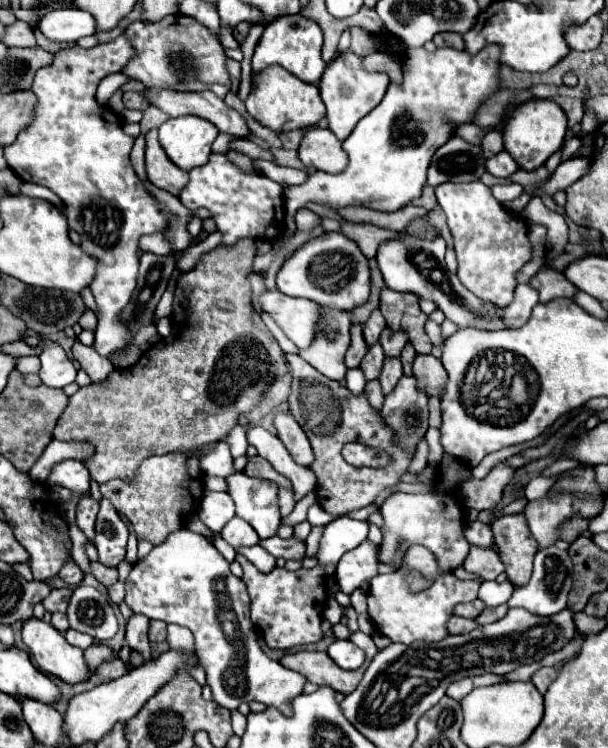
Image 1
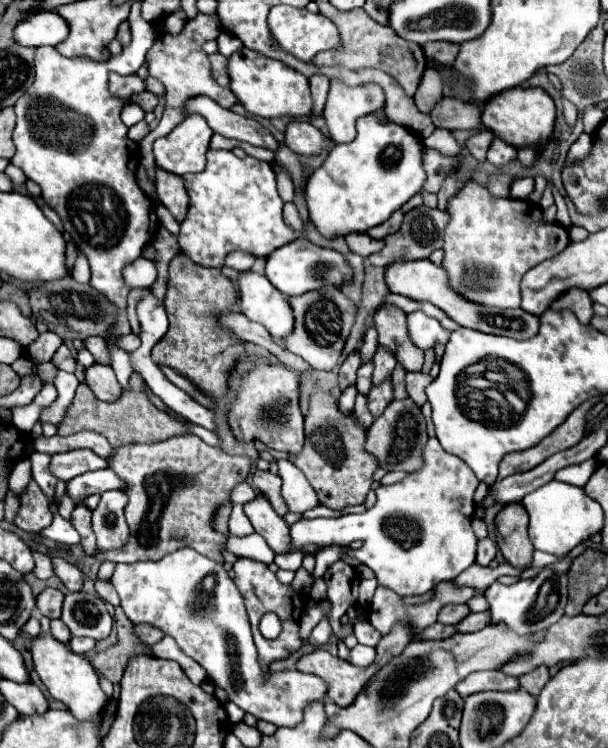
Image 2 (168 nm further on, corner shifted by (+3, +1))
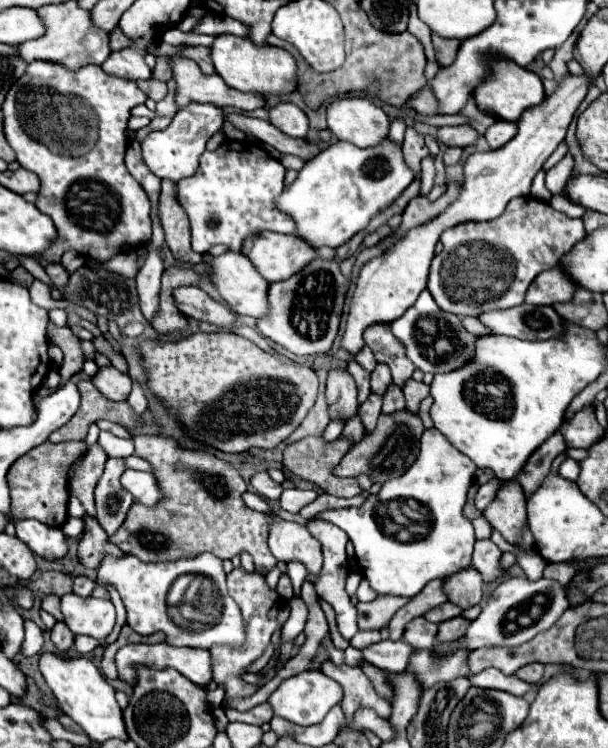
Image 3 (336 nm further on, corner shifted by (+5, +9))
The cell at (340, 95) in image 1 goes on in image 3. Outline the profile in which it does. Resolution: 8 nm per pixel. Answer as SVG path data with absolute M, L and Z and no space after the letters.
M332 98L330 104L326 106L326 116L328 116L328 128L338 140L352 142L354 146L360 148L376 146L388 134L390 126L386 112L368 98Z

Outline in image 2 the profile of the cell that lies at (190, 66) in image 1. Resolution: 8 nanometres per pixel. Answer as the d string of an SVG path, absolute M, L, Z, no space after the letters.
M198 14L194 20L186 22L186 26L184 26L180 36L158 36L158 40L152 46L152 50L146 56L148 58L150 76L158 78L166 86L166 110L164 110L164 116L158 122L158 126L140 142L140 152L142 152L140 164L146 168L152 186L156 186L156 164L154 164L154 158L152 158L152 144L154 144L156 138L170 134L172 128L176 128L182 122L184 104L190 98L194 98L194 96L208 96L214 102L218 102L222 108L232 108L238 102L238 98L234 98L230 88L222 88L216 82L212 82L208 56L200 50L206 40L216 40L218 34L220 34L220 22L218 22L216 14L210 14L210 16Z

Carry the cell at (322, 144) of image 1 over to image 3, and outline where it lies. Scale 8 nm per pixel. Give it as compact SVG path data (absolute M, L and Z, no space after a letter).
M280 102L270 110L270 122L292 138L304 138L308 134L308 116L290 102Z

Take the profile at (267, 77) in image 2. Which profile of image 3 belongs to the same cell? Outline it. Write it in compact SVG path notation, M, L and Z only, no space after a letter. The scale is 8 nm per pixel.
M220 34L216 36L216 42L212 44L212 62L216 72L224 78L224 82L240 92L250 92L262 98L268 96L284 96L296 90L298 78L296 78L296 60L290 52L276 48L276 46L264 46L258 48L250 40L232 36L232 34Z

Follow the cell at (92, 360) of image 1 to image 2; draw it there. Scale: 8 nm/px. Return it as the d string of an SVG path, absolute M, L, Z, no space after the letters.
M94 364L86 370L86 384L92 388L94 396L104 402L116 402L122 394L122 386L116 382L110 366Z

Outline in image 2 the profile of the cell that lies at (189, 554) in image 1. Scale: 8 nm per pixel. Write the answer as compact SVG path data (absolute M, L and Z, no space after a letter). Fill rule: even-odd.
M184 548L168 554L160 562L116 564L112 584L122 600L120 606L132 624L150 624L172 636L180 650L194 658L208 672L208 678L224 688L228 698L244 712L256 716L256 720L272 722L278 728L294 728L302 722L306 706L312 702L326 704L328 684L314 674L286 670L270 674L270 678L262 682L242 596L222 564L198 554L192 548ZM206 576L216 578L216 590L212 594L212 606L208 606L208 610L200 610L200 606L196 606L196 598L200 598L198 588Z

